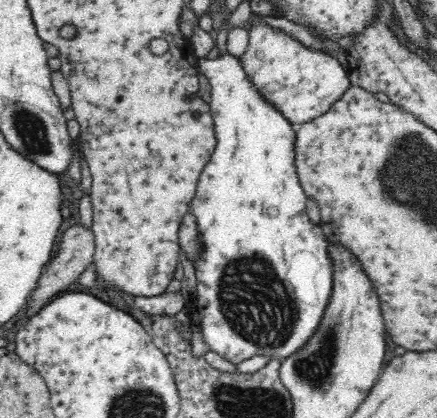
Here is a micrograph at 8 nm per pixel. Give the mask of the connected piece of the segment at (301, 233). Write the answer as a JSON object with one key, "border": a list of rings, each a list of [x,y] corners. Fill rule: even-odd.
{"border":[[[227,52],[225,55],[219,55],[216,60],[200,58],[197,65],[199,73],[204,74],[211,83],[211,101],[209,104],[212,119],[216,124],[218,144],[210,162],[208,162],[208,166],[204,169],[200,182],[198,182],[198,191],[196,191],[195,201],[192,205],[192,215],[196,216],[196,222],[198,222],[198,236],[200,236],[200,242],[204,244],[202,259],[194,263],[197,284],[196,297],[190,299],[189,303],[194,313],[192,324],[200,326],[202,337],[208,345],[208,349],[215,351],[234,365],[255,355],[264,355],[271,359],[274,357],[284,359],[287,355],[295,352],[304,343],[304,339],[308,339],[308,335],[312,335],[312,331],[319,324],[329,293],[332,291],[332,264],[330,264],[327,252],[328,238],[321,230],[321,226],[314,226],[306,215],[307,195],[302,184],[300,184],[299,171],[297,171],[296,127],[272,104],[272,101],[268,100],[254,86],[254,80],[244,70],[242,56]]]}

